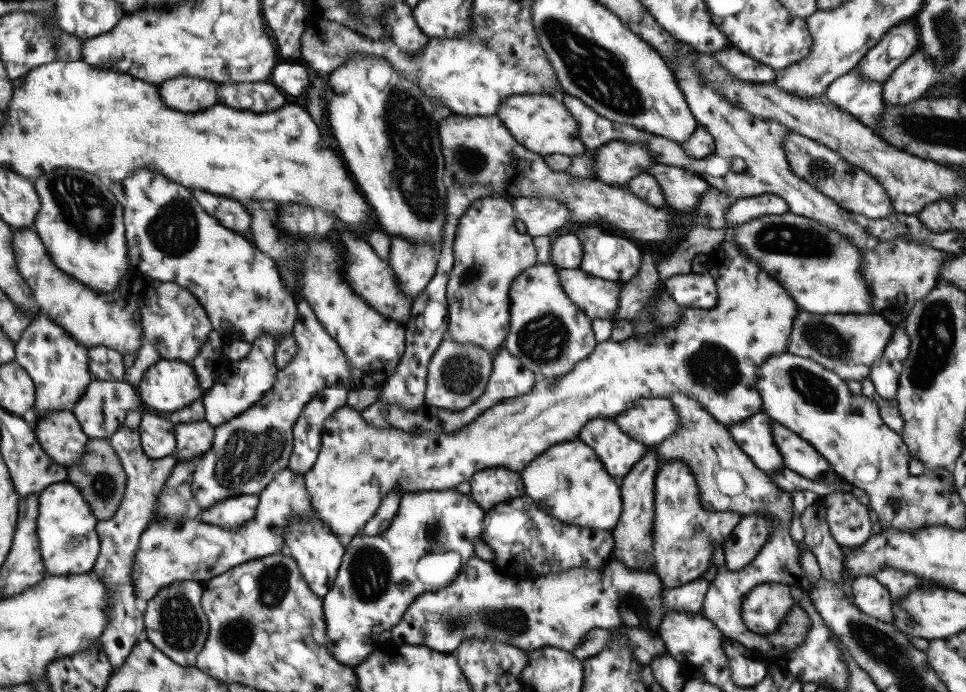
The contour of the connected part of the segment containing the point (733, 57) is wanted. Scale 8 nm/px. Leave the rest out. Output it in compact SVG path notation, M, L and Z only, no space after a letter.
M723 47L711 55L730 76L741 81L767 83L774 79L772 68L757 62L737 48Z

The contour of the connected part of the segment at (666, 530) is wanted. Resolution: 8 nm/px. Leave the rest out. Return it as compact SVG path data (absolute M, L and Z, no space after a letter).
M669 460L661 463L655 473L653 489L653 522L652 522L652 559L656 566L654 572L659 576L663 587L675 588L685 583L699 579L712 563L712 554L715 547L732 534L733 527L741 516L733 511L715 512L703 509L699 503L699 495L695 479L692 478L688 464L680 460Z

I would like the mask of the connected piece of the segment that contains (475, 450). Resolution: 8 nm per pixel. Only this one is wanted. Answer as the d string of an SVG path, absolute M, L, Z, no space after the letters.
M723 240L717 248L722 248L723 256L707 271L716 286L713 308L684 307L670 327L663 327L652 335L596 343L591 354L578 361L567 374L538 378L528 394L507 398L487 408L459 431L437 434L417 429L407 433L391 426L387 429L375 428L367 425L361 415L349 406L339 407L324 420L321 446L315 462L302 474L311 509L345 546L375 514L386 492L395 491L401 497L413 491L452 491L457 484L468 481L474 472L488 468L506 468L520 473L547 448L578 439L579 431L588 420L599 417L613 419L639 399L663 399L675 394L693 397L703 411L725 428L761 412L762 402L755 387L755 374L767 357L786 352L797 306L785 289L752 258L740 252L734 242Z

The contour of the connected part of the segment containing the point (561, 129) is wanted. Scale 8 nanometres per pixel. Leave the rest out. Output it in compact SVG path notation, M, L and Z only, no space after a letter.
M513 94L506 96L498 104L496 115L503 126L511 133L511 136L523 148L539 156L560 154L573 157L580 156L586 150L579 138L577 121L563 106L561 97L552 96L551 94Z

